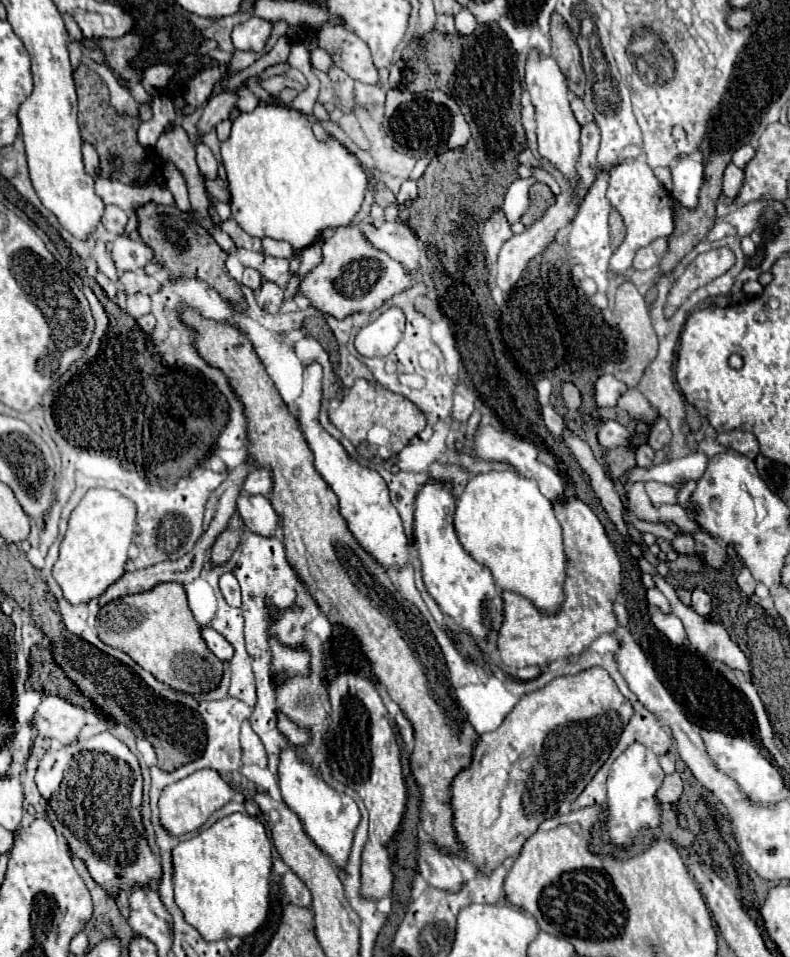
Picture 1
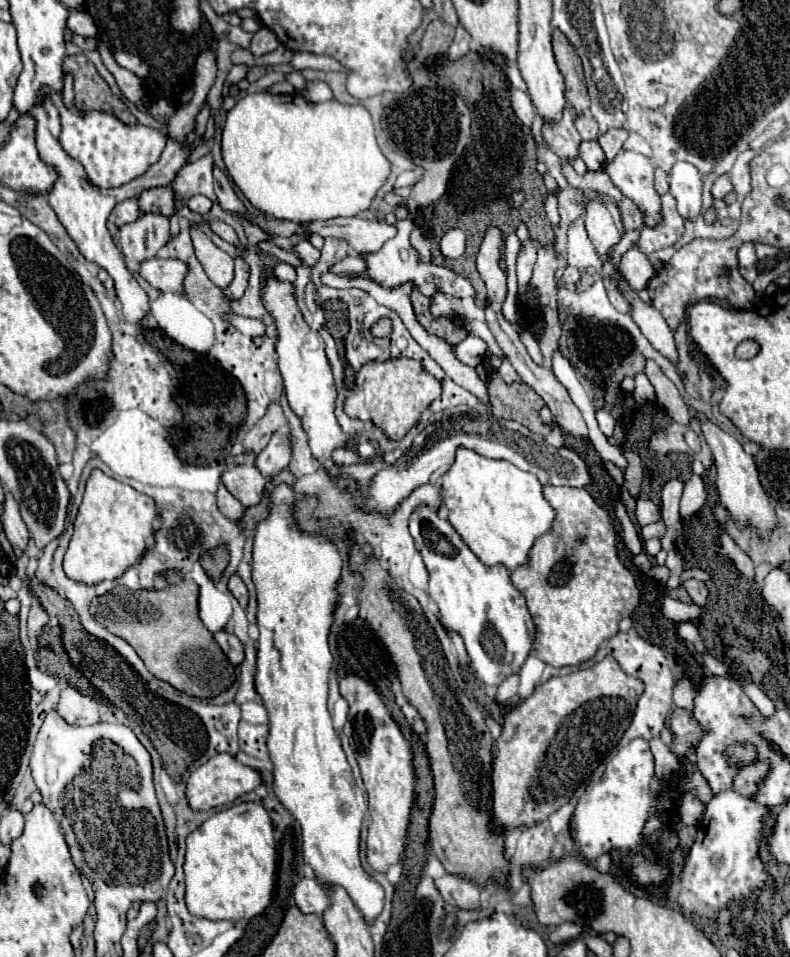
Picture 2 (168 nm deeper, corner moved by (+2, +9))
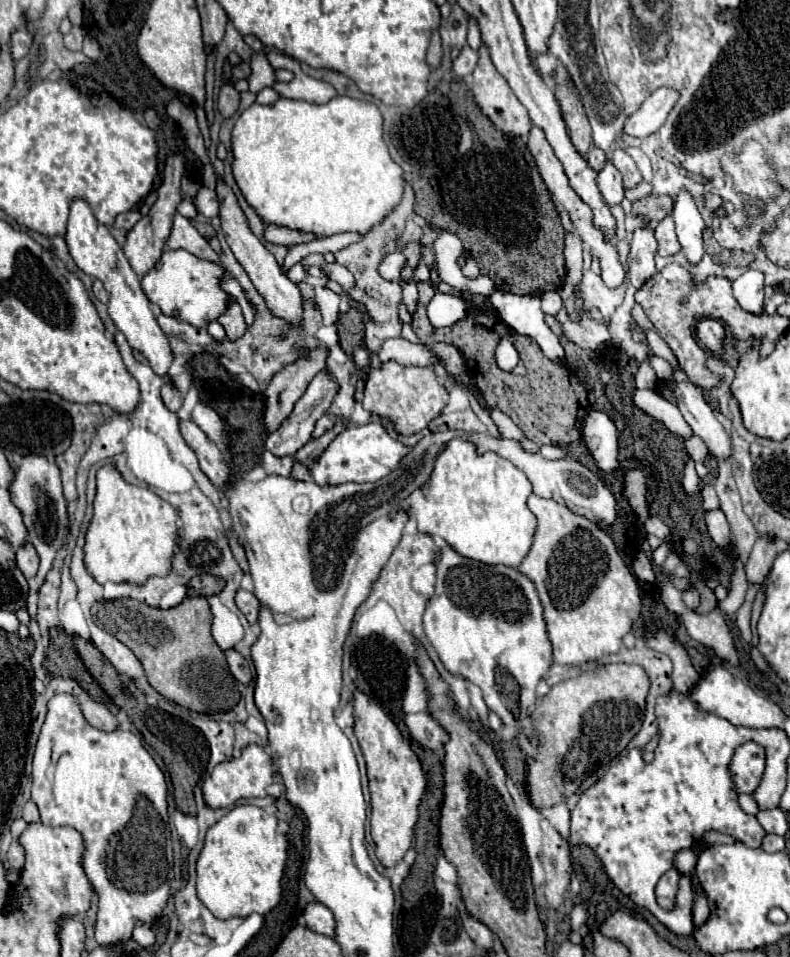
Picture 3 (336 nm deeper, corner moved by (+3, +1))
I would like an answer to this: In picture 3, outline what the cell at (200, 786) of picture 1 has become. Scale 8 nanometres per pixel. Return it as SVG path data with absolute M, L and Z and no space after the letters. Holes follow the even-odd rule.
M247 745L241 751L239 759L223 761L213 769L213 773L205 779L203 783L203 799L211 809L221 809L221 807L231 807L239 799L249 799L249 797L267 797L267 787L273 783L275 775L275 763L271 753L261 747L261 745Z

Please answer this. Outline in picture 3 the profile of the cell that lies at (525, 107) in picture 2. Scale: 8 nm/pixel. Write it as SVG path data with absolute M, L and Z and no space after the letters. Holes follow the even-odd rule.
M481 43L481 47L479 47L477 53L479 53L479 63L477 63L475 71L473 71L473 87L471 87L473 99L475 99L477 107L481 109L481 113L483 113L485 117L489 117L489 119L493 121L493 125L495 125L501 133L505 133L505 135L515 135L515 137L525 137L525 135L529 133L529 129L531 129L531 119L529 119L527 109L519 103L519 99L517 99L515 93L511 91L509 83L505 81L505 77L501 77L501 75L497 73L497 69L493 67L487 45Z

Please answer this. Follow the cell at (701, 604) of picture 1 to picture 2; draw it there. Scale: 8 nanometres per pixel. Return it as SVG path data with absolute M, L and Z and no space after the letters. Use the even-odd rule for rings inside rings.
M688 579L688 581L684 581L684 587L686 587L686 591L688 591L688 595L692 597L692 601L696 603L696 605L704 605L706 603L706 595L708 595L708 589L706 589L706 585L702 583L702 581L696 581L696 579Z

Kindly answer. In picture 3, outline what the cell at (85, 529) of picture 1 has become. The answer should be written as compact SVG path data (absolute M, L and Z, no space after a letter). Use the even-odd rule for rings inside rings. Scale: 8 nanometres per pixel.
M105 465L97 471L97 497L93 507L95 513L85 543L85 565L101 585L105 585L107 581L143 585L153 575L159 577L169 575L171 559L177 545L177 531L179 531L177 527L179 513L173 505L169 505L165 499L161 499L157 493L149 491L147 487L137 487L127 483L113 465Z

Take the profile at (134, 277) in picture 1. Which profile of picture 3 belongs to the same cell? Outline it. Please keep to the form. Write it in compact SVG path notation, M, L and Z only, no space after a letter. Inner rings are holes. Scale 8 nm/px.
M167 249L155 267L141 279L141 283L149 301L155 303L165 315L177 317L193 327L207 327L211 321L223 315L233 301L237 301L221 289L221 277L225 273L227 271L219 263L199 259L185 249Z

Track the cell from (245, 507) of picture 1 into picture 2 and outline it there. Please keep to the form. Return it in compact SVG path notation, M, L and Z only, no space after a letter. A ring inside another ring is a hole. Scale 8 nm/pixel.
M236 465L228 467L222 473L224 487L242 503L242 505L258 505L264 497L266 479L254 465Z

